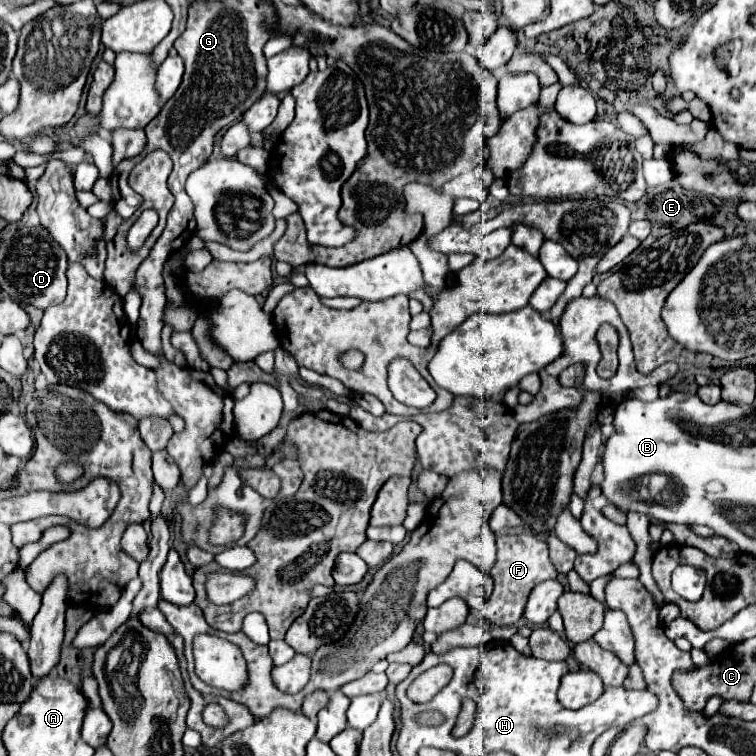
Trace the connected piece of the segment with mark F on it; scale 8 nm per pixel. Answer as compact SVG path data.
M502 535L496 539L496 545L498 559L490 571L494 579L494 591L486 605L480 609L480 615L498 627L508 627L520 621L530 591L542 581L556 579L558 573L548 559L548 545L532 535Z

